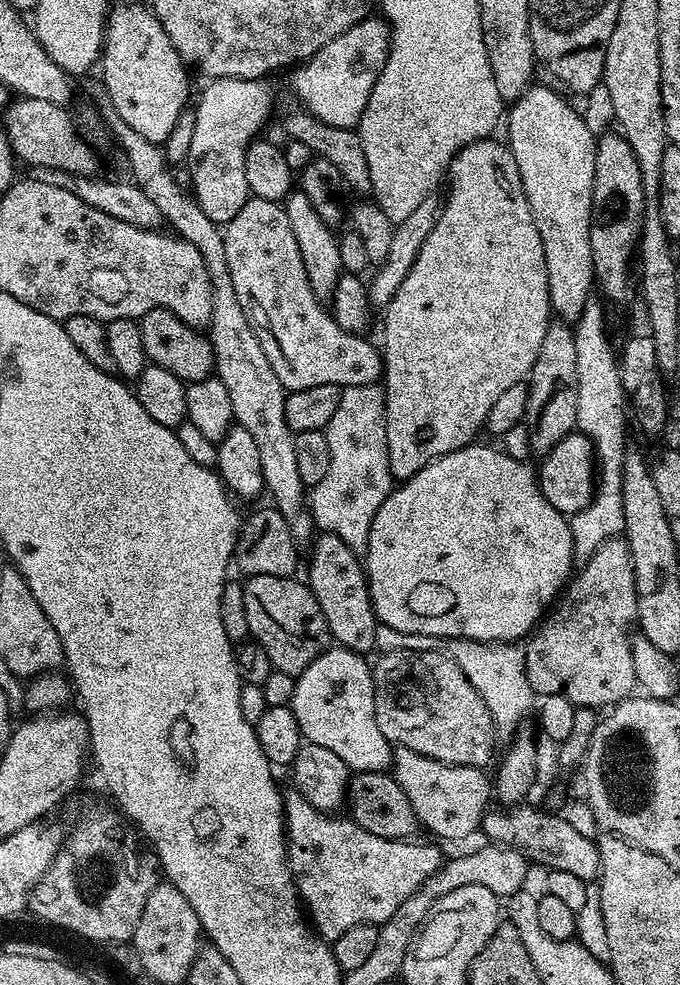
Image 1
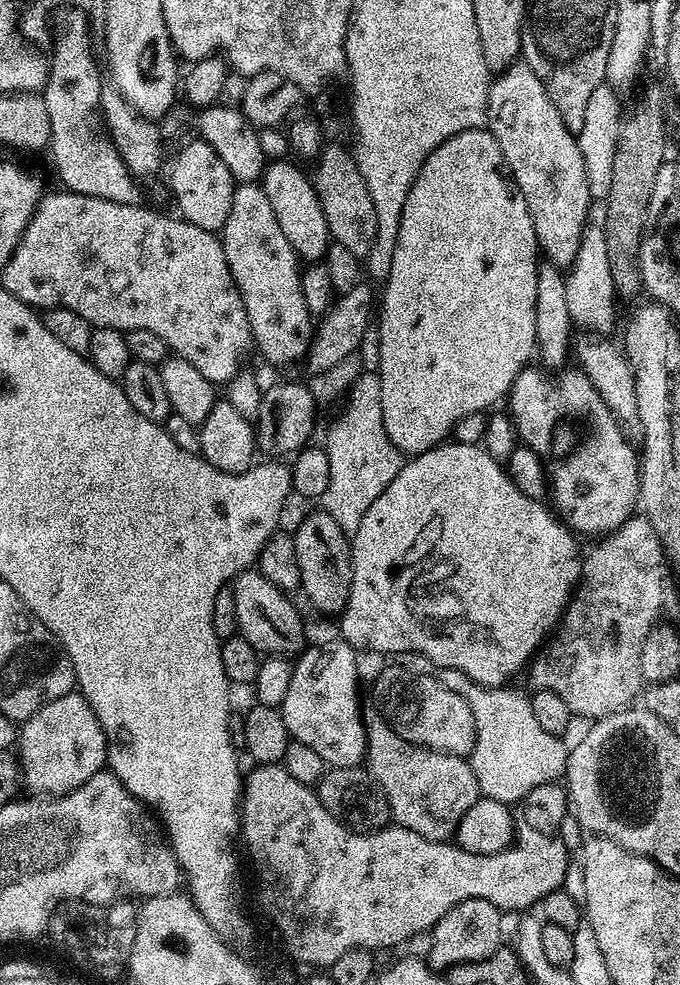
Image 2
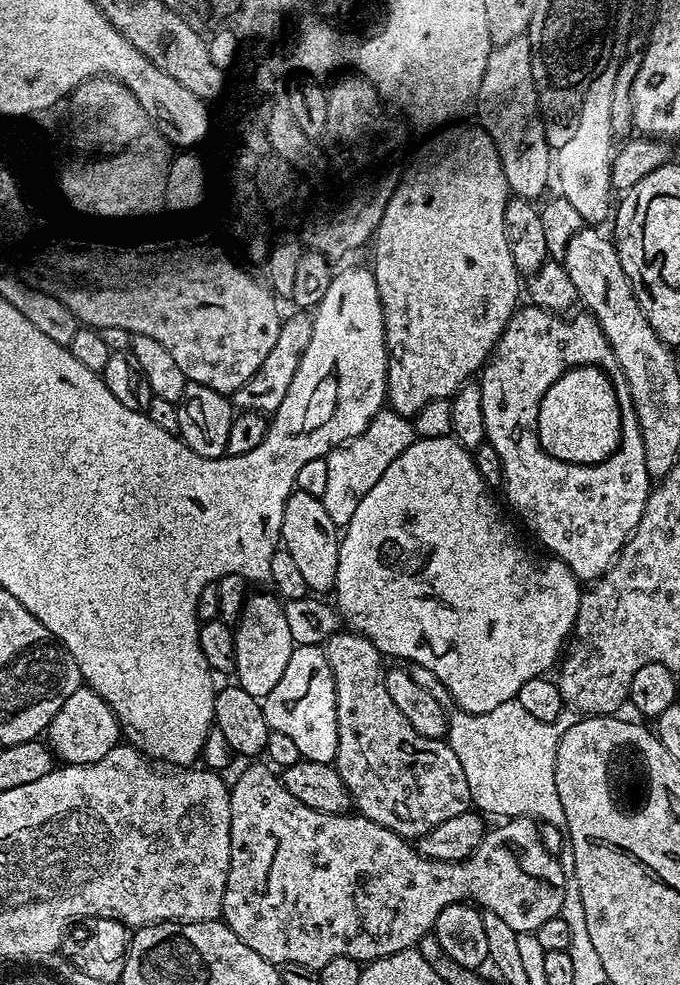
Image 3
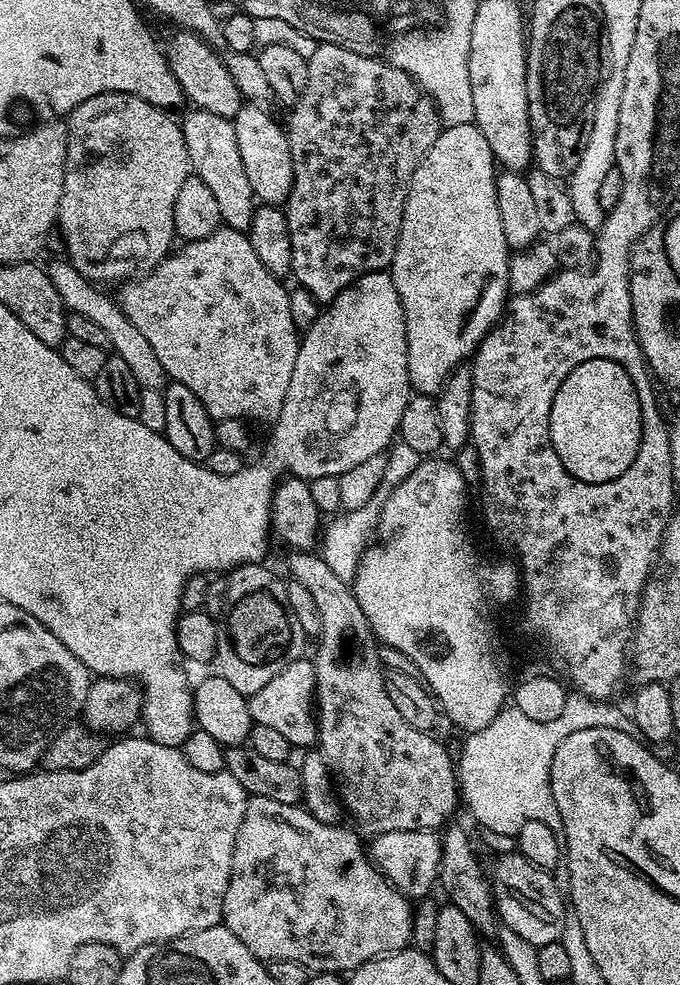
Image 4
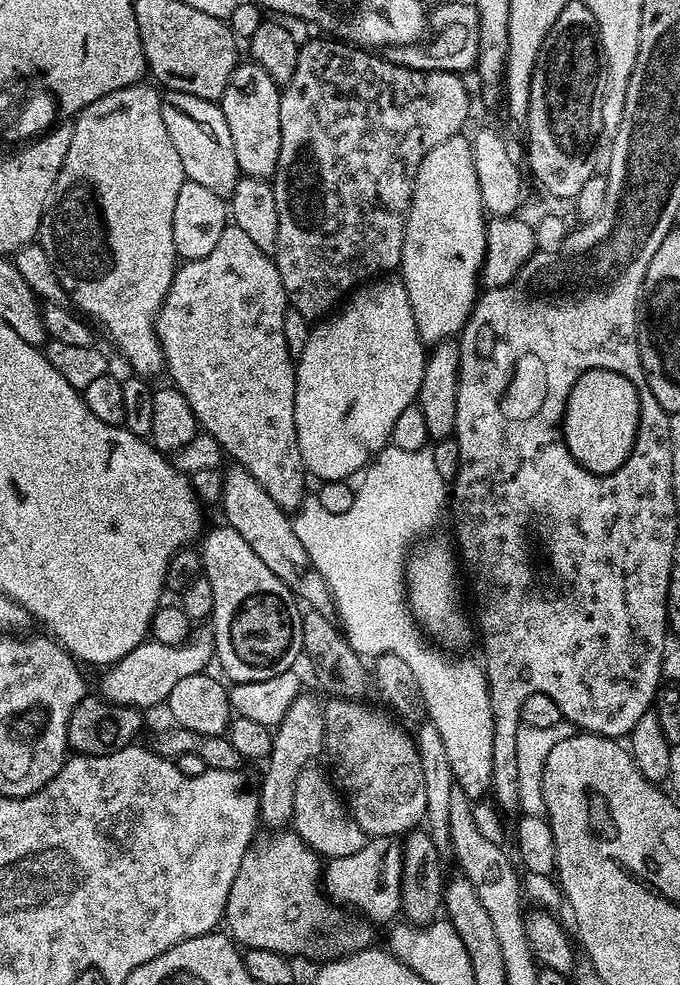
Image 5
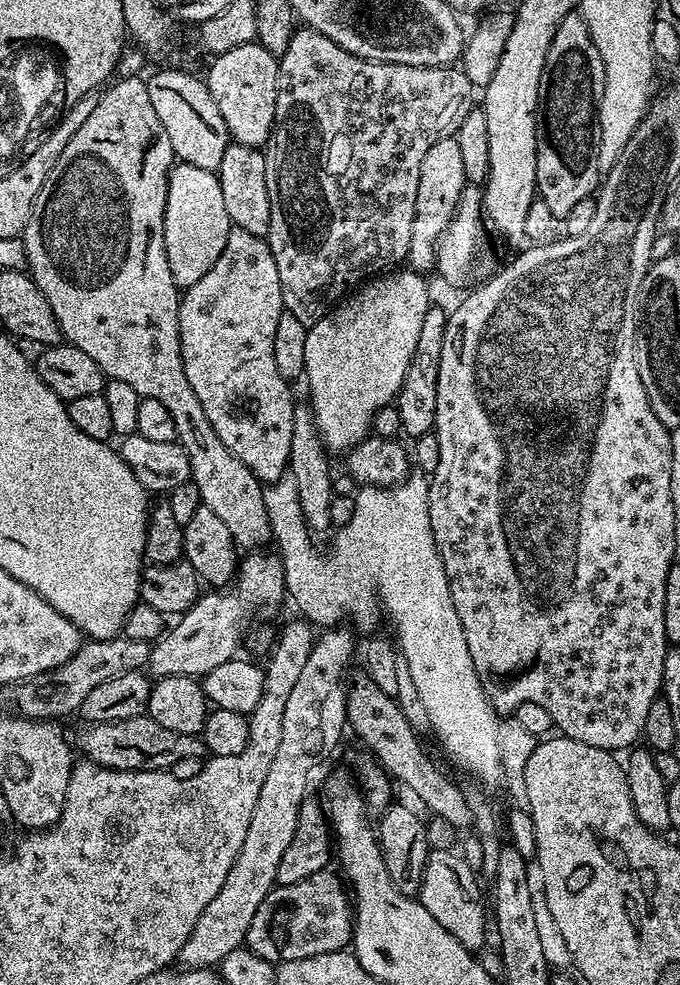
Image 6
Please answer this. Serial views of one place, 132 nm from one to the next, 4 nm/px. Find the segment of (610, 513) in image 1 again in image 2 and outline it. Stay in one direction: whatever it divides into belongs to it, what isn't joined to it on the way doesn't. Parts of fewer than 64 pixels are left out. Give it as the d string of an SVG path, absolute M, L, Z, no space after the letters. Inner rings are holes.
M592 222L585 228L575 262L565 275L566 303L573 323L584 330L611 333L616 320L616 295L608 263L606 236L603 225Z

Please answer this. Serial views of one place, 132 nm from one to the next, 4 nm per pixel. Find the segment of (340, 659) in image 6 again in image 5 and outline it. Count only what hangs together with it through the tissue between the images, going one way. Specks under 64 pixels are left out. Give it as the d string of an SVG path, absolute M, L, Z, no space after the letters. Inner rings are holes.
M301 694L290 702L290 710L282 718L282 722L276 725L272 738L272 749L268 755L266 763L263 765L264 777L258 783L258 795L260 798L260 819L259 823L264 824L268 830L284 830L292 823L294 814L294 786L297 785L298 774L311 765L316 760L316 755L324 752L324 709L321 701L316 701L314 697Z

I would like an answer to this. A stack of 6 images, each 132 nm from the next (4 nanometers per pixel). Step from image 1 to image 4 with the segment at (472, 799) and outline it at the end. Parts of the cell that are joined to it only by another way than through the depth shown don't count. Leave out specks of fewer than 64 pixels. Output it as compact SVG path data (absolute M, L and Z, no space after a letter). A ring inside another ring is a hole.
M296 550L291 553L292 557L288 560L288 576L291 579L302 582L302 586L306 586L306 590L314 597L314 606L318 606L318 614L322 614L322 630L318 637L320 649L314 655L314 663L316 665L316 699L314 701L314 711L318 717L318 749L324 756L328 769L334 777L335 787L338 789L339 799L342 801L343 807L361 824L359 827L365 833L379 834L381 832L389 832L390 830L438 830L441 829L448 821L453 819L452 816L456 812L457 806L461 803L460 785L457 781L457 765L454 759L447 752L443 743L435 740L432 732L423 732L422 730L414 730L414 726L410 726L406 722L406 718L402 718L402 714L398 714L394 702L390 702L390 694L386 694L386 682L384 681L385 666L380 660L380 648L375 636L372 635L372 627L370 622L366 622L366 614L362 614L362 606L358 606L358 598L354 591L353 585L347 580L338 578L338 574L334 574L334 570L330 570L330 566L324 561L323 555L317 554L312 550Z

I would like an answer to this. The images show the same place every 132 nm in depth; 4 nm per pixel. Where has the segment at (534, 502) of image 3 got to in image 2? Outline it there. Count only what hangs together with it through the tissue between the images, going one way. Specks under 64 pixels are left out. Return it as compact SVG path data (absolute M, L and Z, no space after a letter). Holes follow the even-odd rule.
M535 367L522 369L512 383L510 415L519 443L525 448L532 448L547 461L550 496L551 499L556 499L554 508L560 519L573 533L581 537L603 538L618 526L629 523L637 511L641 457L637 449L636 452L632 449L635 448L633 441L624 435L620 427L613 427L613 432L604 429L610 424L612 415L606 402L602 402L598 390L594 390L594 386L583 372L564 370L555 380L552 377L555 375ZM575 416L580 420L574 419ZM562 428L568 428L572 432L588 432L586 442L576 445L574 457L569 465L552 460L552 450L548 450L550 430L558 434L562 432ZM607 443L612 444L612 452L604 452L608 448Z

